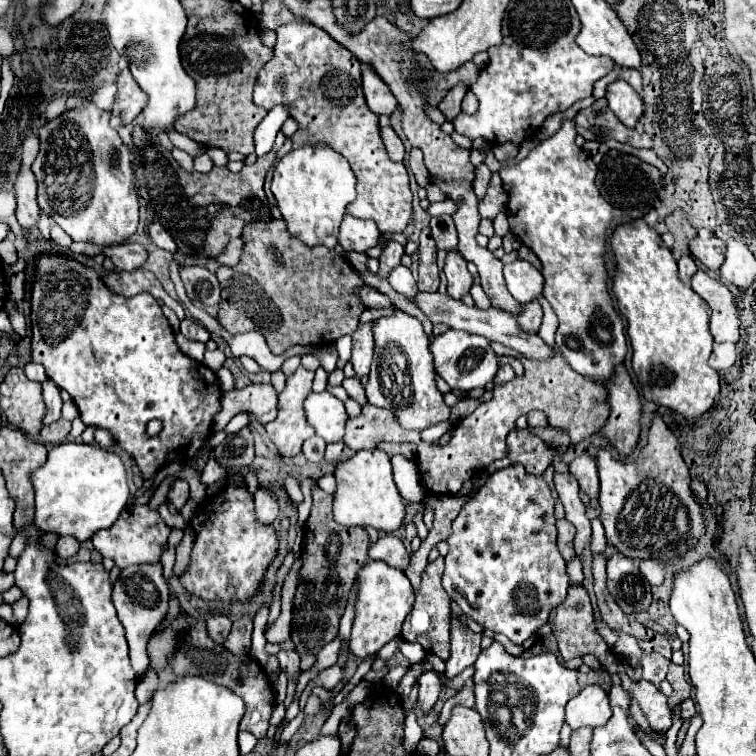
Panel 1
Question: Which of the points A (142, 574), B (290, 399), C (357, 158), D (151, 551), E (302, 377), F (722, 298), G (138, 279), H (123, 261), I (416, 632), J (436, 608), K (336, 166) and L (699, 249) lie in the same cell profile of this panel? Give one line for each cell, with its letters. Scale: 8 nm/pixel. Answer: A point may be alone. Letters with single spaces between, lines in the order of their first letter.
A
B E
C
D
F
G
H
I J
K
L

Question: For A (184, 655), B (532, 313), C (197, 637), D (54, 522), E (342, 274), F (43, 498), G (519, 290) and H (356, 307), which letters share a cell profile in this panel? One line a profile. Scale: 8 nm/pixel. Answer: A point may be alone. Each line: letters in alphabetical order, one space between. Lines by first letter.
A C
B
D F
E H
G

